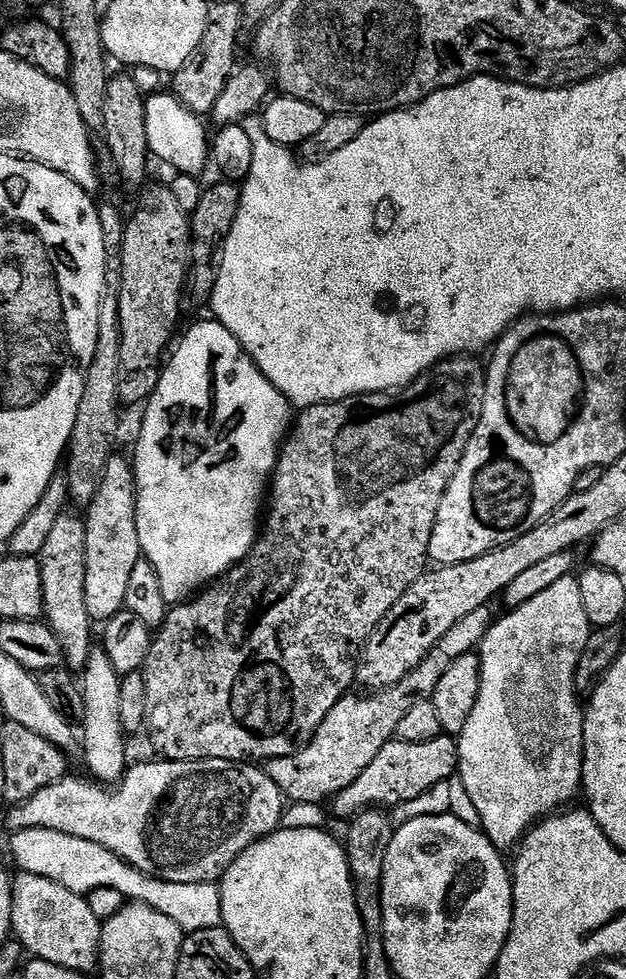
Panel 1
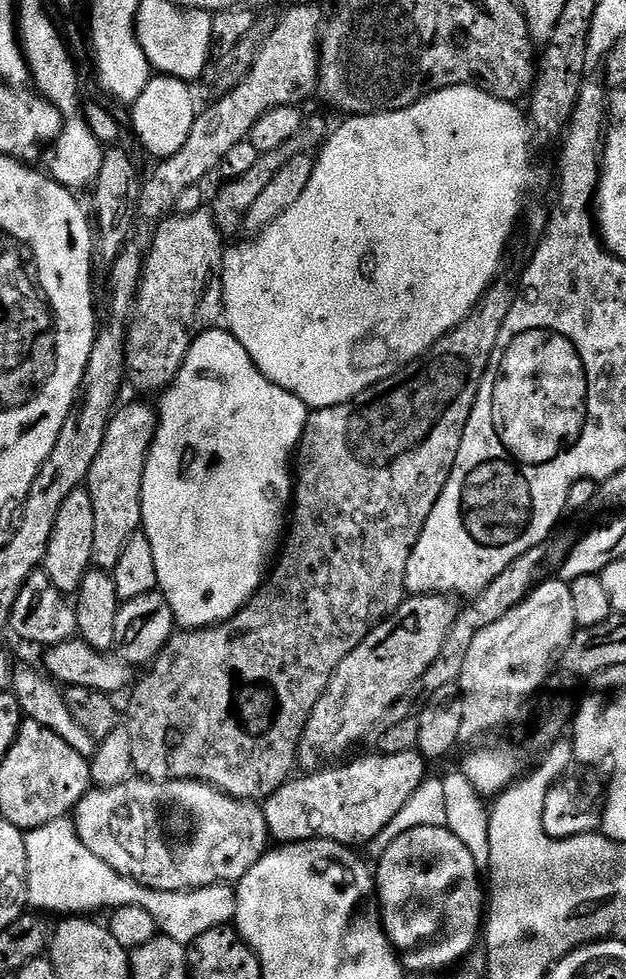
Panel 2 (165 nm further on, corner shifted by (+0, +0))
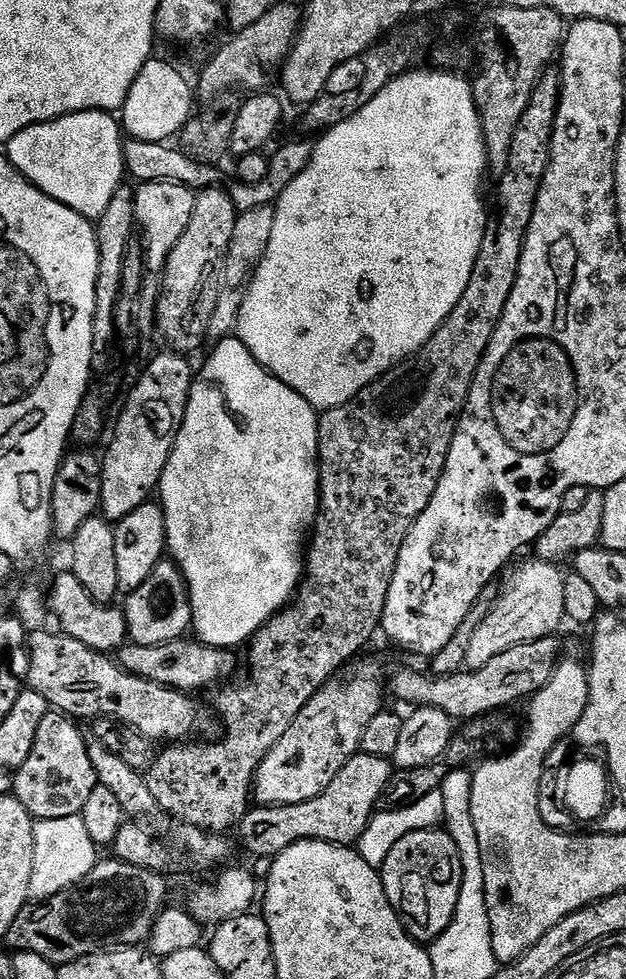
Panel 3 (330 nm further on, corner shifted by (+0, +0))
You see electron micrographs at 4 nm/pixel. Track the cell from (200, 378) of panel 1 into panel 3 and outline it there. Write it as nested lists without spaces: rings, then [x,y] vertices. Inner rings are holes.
[[[225,338],[215,345],[216,348],[208,356],[204,365],[199,365],[192,381],[192,389],[188,395],[186,414],[182,418],[182,426],[178,430],[178,438],[174,442],[174,450],[170,450],[170,458],[166,462],[166,470],[160,479],[158,503],[164,509],[166,522],[166,548],[171,559],[182,570],[184,581],[188,584],[188,597],[192,607],[192,627],[195,639],[202,644],[229,650],[239,649],[247,645],[256,631],[264,625],[281,608],[288,607],[295,597],[302,577],[306,572],[306,541],[309,539],[312,526],[316,522],[316,514],[320,510],[320,439],[318,430],[320,421],[317,409],[306,402],[290,386],[286,386],[277,376],[272,376],[258,361],[239,338]]]

